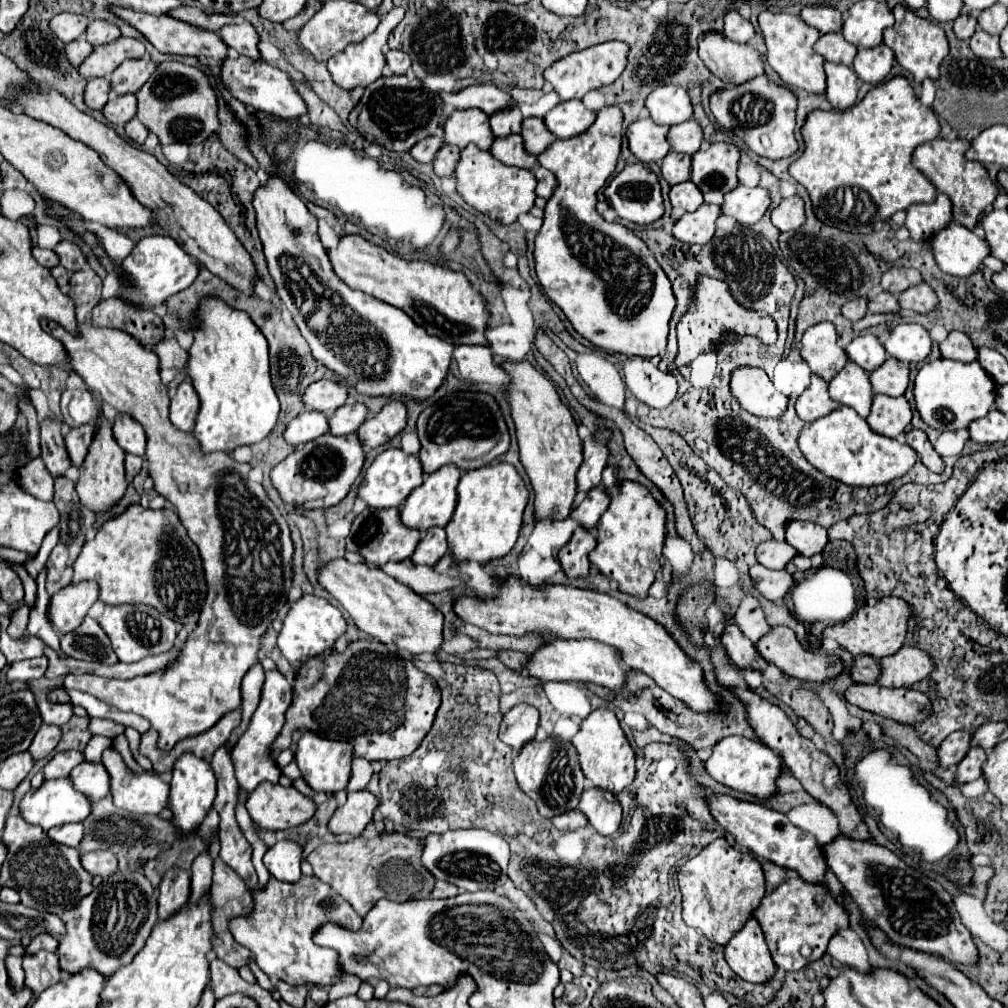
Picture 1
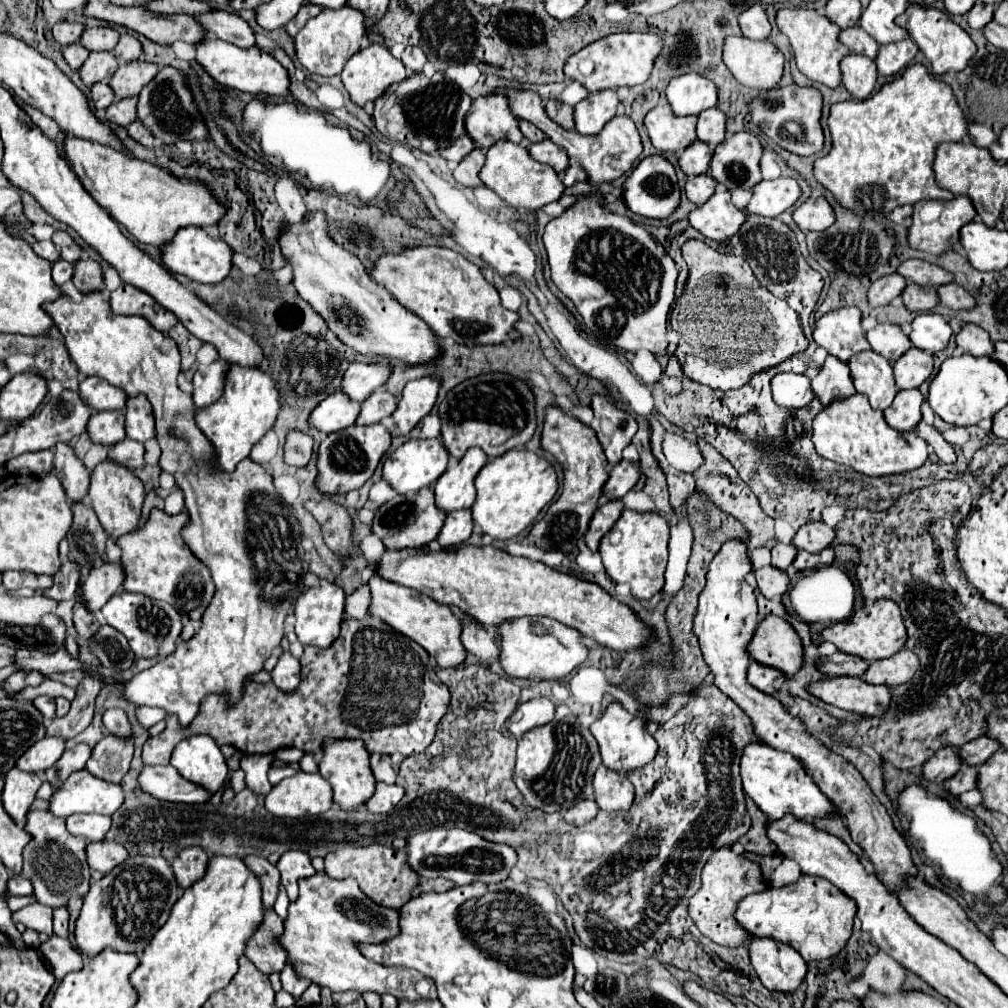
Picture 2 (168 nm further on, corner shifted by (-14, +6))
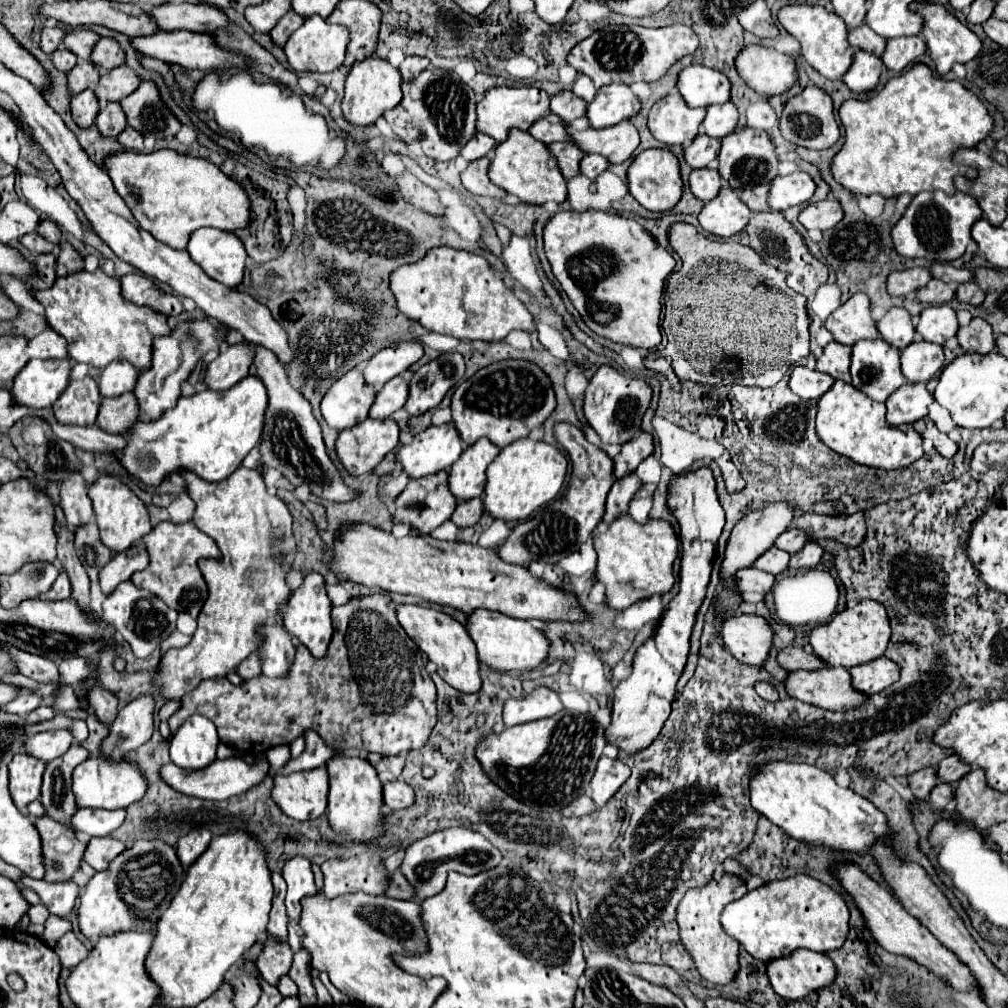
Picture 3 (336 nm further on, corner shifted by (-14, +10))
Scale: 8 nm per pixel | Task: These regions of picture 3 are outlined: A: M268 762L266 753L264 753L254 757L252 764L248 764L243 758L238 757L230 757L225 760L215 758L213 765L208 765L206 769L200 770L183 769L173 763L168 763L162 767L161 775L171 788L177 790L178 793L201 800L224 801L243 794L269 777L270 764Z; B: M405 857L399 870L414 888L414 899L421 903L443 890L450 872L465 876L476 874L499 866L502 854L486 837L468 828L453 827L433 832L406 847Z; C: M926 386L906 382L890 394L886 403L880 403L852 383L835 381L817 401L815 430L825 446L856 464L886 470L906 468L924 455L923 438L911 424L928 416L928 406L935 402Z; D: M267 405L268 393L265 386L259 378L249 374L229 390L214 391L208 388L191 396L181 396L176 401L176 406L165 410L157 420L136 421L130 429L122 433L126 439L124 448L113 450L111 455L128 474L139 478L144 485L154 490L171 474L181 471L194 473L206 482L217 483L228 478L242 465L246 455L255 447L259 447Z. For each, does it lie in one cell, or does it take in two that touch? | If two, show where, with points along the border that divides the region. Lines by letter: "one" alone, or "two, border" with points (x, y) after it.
A: one
B: one
C: two, border (885, 403), (884, 416), (890, 424), (910, 425)
D: one

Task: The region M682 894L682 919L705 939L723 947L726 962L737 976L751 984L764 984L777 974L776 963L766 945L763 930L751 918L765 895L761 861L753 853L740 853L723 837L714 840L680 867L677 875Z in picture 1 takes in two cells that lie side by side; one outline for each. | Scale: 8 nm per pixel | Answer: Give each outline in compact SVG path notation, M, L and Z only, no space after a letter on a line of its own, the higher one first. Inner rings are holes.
M723 837L714 840L680 867L677 875L682 894L682 919L713 944L725 947L742 930L765 895L761 861L753 853L740 853Z
M749 918L723 947L726 962L737 976L751 984L764 984L777 974L776 963L766 945L763 930L754 918Z

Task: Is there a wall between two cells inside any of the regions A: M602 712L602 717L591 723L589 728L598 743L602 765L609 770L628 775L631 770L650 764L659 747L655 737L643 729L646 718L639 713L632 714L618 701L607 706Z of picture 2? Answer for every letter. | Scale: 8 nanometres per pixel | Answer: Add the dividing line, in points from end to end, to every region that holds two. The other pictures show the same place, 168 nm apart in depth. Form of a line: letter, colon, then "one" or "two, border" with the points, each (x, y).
A: one

